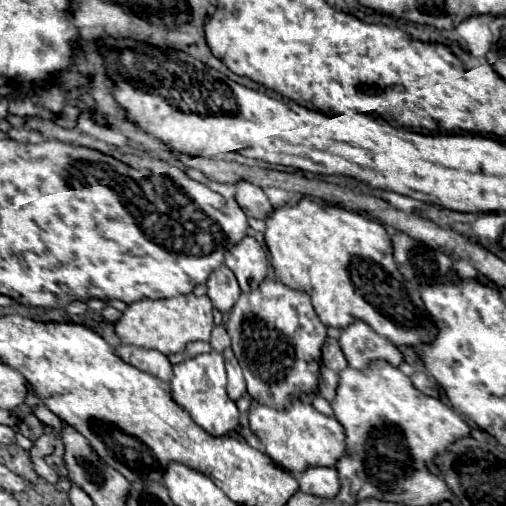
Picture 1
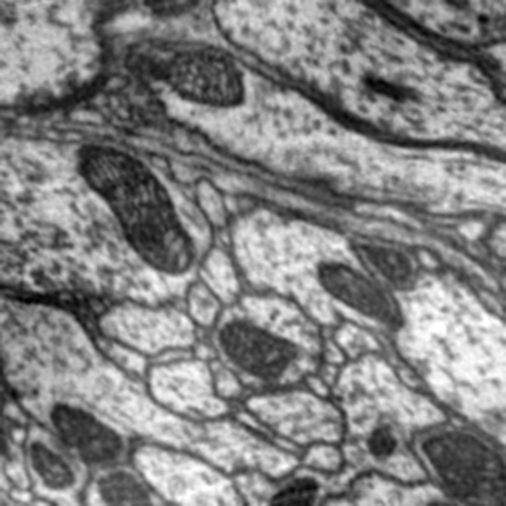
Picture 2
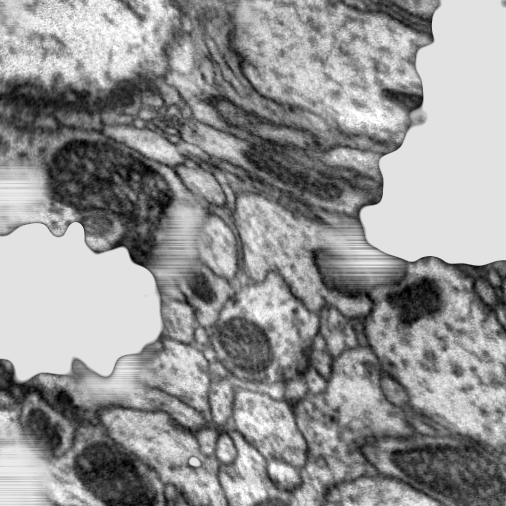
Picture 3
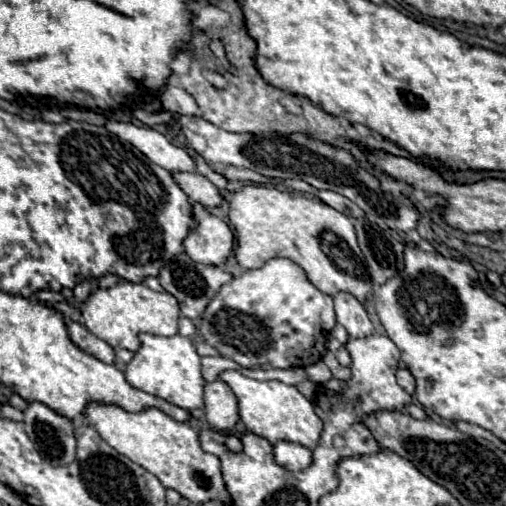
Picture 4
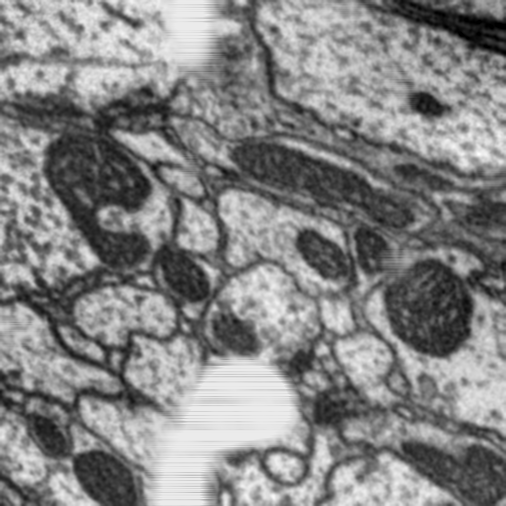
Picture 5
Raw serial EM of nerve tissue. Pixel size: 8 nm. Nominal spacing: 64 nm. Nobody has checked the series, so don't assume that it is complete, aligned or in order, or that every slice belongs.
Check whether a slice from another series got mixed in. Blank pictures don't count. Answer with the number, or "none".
none

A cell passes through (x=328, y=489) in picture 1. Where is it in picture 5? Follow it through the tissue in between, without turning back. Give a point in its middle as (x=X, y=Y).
(x=285, y=467)

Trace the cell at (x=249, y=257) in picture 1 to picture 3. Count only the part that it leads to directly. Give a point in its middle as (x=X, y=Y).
(x=218, y=246)

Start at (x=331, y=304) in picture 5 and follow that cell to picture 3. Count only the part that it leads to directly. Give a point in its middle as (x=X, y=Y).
(x=339, y=335)

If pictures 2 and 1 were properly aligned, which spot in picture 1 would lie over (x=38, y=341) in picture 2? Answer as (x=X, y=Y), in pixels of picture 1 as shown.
(x=53, y=354)

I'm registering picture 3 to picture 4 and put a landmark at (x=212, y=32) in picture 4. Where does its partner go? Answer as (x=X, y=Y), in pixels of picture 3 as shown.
(x=213, y=44)

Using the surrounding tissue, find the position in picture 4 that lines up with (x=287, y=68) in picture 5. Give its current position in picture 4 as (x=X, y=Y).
(x=283, y=56)

